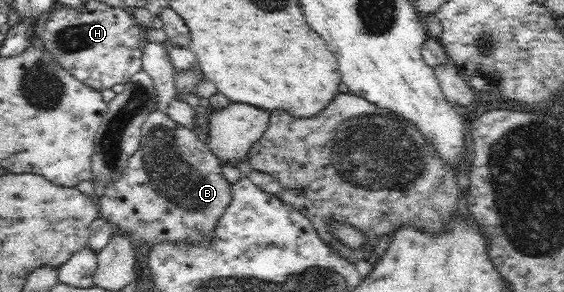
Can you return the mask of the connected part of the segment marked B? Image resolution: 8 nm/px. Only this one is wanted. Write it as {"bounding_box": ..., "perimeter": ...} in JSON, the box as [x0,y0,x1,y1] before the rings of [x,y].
{"bounding_box":[97,108,231,257],"perimeter":[[[157,108],[143,121],[139,150],[129,158],[123,178],[107,182],[97,202],[100,216],[116,230],[131,233],[143,257],[163,241],[206,243],[231,202],[231,188],[207,144]]]}

